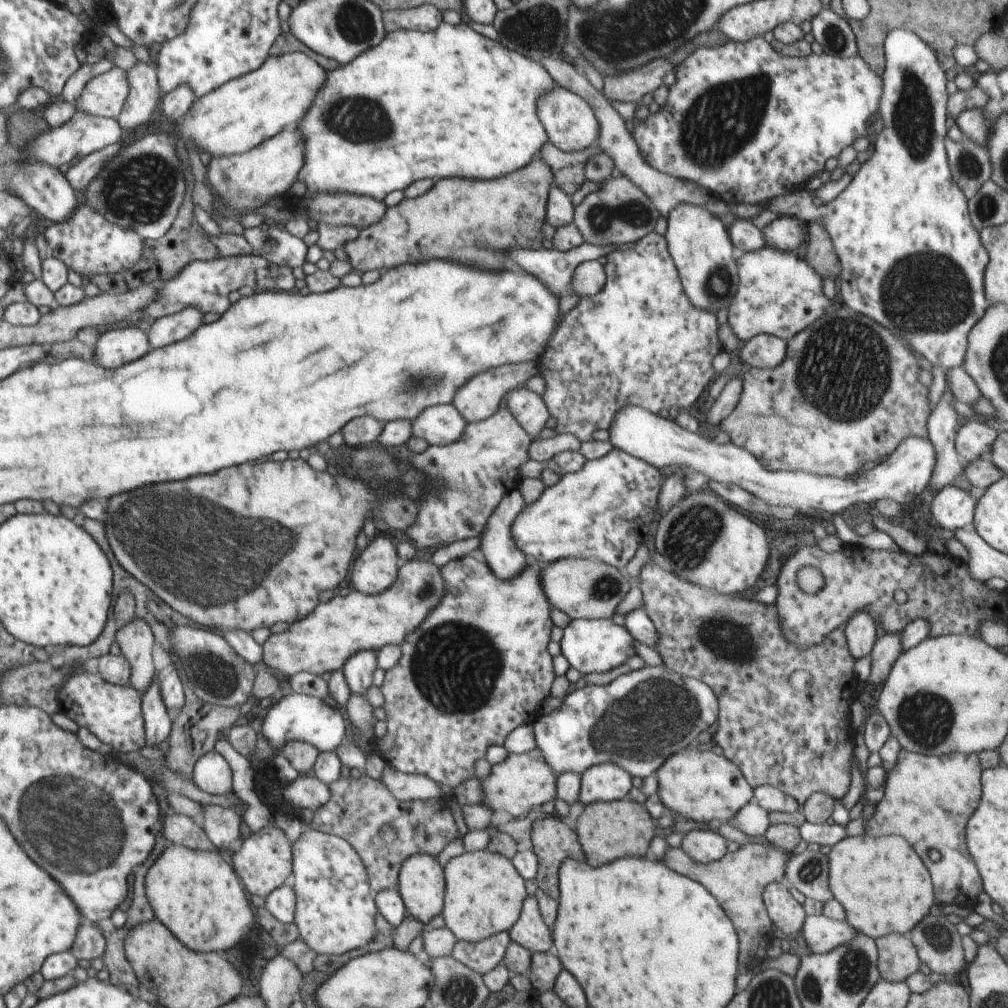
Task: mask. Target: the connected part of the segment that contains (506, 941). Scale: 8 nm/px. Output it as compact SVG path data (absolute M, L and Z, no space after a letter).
M508 932L489 936L477 943L457 940L450 956L483 975L503 962L511 942Z

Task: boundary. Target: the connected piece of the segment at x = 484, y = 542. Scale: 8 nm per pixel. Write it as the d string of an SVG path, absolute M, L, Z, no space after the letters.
M512 490L510 494L503 497L500 504L493 510L481 532L479 554L498 578L508 580L528 565L527 556L520 549L517 549L512 534L513 520L521 513L521 510L525 509L524 507L524 499L520 491Z

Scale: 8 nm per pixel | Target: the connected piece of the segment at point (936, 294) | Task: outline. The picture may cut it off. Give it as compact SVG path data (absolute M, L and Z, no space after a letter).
M896 28L888 33L885 38L885 69L883 76L883 91L879 102L878 117L882 118L885 124L884 130L879 133L876 144L874 144L874 154L871 158L862 163L861 168L855 174L854 179L848 187L829 203L821 205L819 208L812 204L813 198L808 196L806 188L794 190L789 193L774 197L772 202L768 203L766 208L773 212L780 213L782 217L792 217L797 220L809 223L810 221L820 221L828 231L832 239L837 257L841 264L841 273L839 282L844 282L844 304L850 306L855 313L867 316L877 323L888 328L894 336L900 338L902 342L910 346L912 354L922 356L928 360L927 366L938 366L944 371L954 367L960 367L963 363L967 349L967 336L971 328L984 316L986 309L989 308L985 297L984 275L986 265L989 261L989 254L980 240L979 230L971 221L967 198L960 190L960 187L953 181L950 166L945 149L947 104L949 101L948 92L946 92L946 82L948 81L947 73L940 66L939 59L936 58L935 51L931 49L923 40L918 38L919 35L912 34L906 29Z

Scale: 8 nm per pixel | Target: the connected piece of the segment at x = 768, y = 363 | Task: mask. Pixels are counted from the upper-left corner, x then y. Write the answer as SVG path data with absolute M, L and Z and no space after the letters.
M760 333L746 342L741 348L740 357L752 367L773 369L784 360L788 350L787 343L777 336Z

